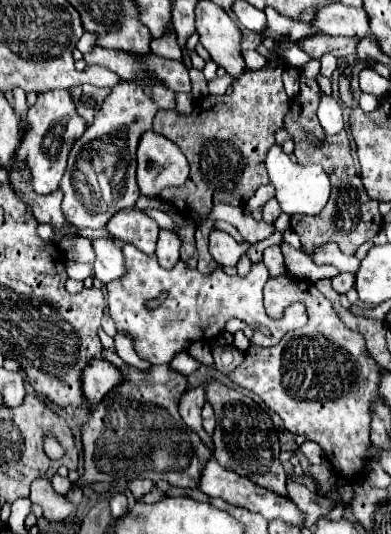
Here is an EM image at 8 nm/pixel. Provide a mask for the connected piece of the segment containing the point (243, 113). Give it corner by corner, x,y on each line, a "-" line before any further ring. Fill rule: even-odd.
280,58
270,60
262,70
246,72
234,82
234,92
230,96
204,96
194,102
194,110
186,116
178,116
176,110
162,110
154,118
152,130
158,134
164,134
168,140
178,144
178,148
184,152
184,156
190,162
190,176
188,180
178,188
164,188
160,192
160,200
170,202
174,210
180,216
188,216
196,222
206,220
212,208
220,202
226,202
230,206
242,206
258,186
268,184
268,174
264,168
264,156
274,146
274,130
282,128
282,118
286,116
286,110
290,110
290,98
284,92
282,86
282,74
284,64

